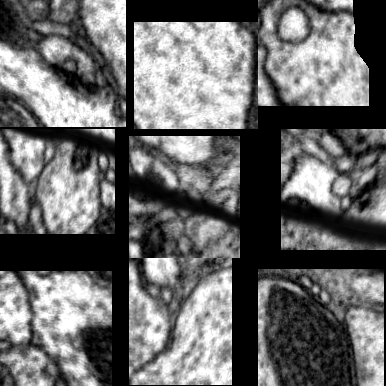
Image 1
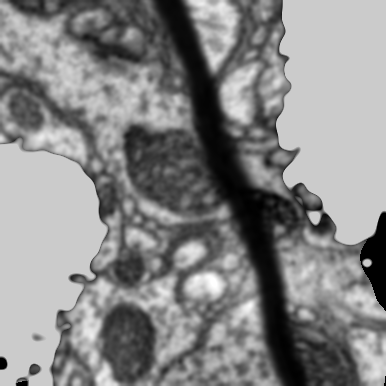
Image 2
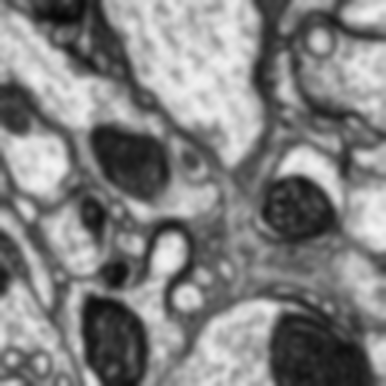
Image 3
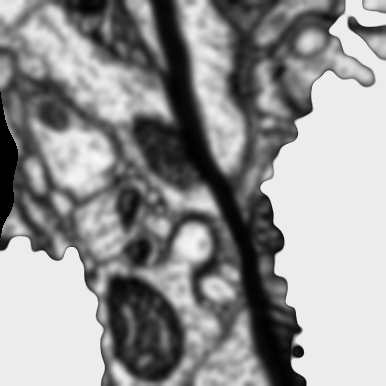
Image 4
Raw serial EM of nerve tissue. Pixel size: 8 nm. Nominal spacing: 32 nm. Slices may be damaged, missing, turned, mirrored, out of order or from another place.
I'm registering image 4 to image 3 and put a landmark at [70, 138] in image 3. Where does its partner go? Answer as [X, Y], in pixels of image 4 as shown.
[113, 132]

